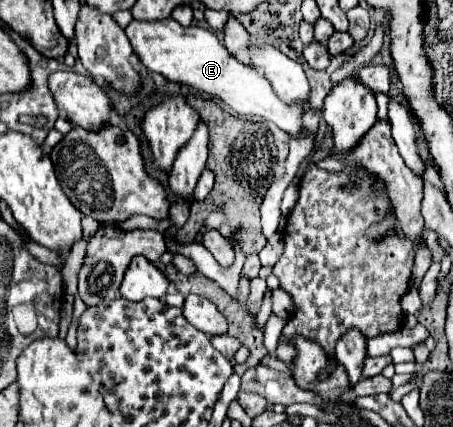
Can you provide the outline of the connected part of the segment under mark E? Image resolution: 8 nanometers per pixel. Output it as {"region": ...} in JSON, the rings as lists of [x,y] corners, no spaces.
{"region":[[[174,19],[164,21],[132,21],[126,27],[126,35],[132,43],[132,49],[140,63],[150,73],[160,73],[166,79],[208,93],[220,101],[224,101],[236,113],[260,115],[280,129],[288,131],[292,137],[300,135],[302,113],[300,105],[282,103],[268,79],[262,77],[254,67],[240,63],[236,57],[228,53],[228,49],[220,43],[218,35],[204,27],[182,27]]]}

